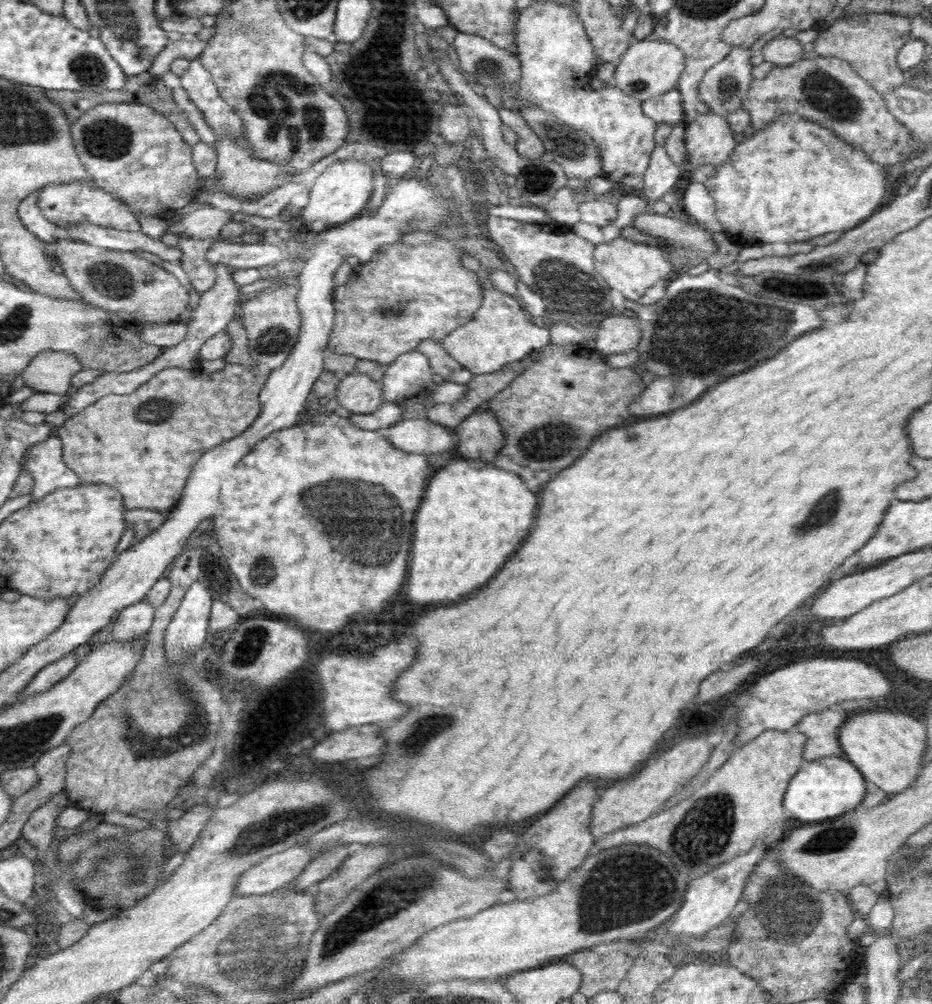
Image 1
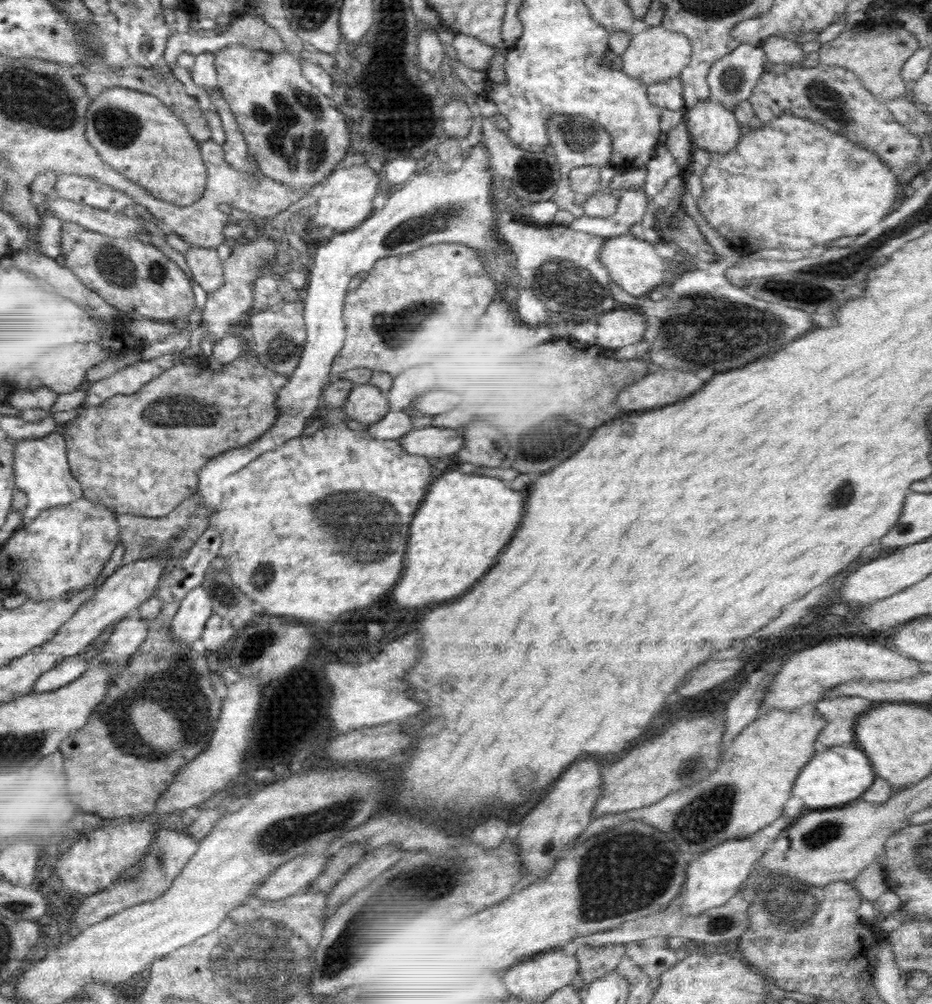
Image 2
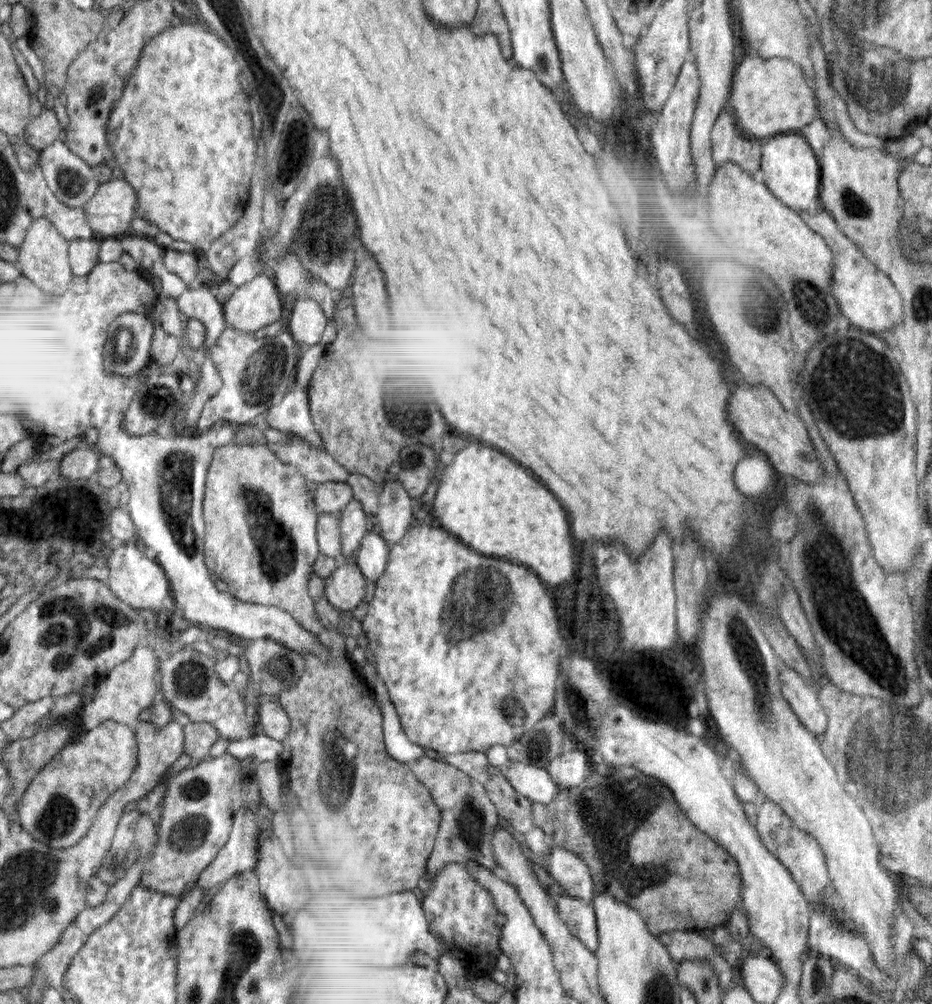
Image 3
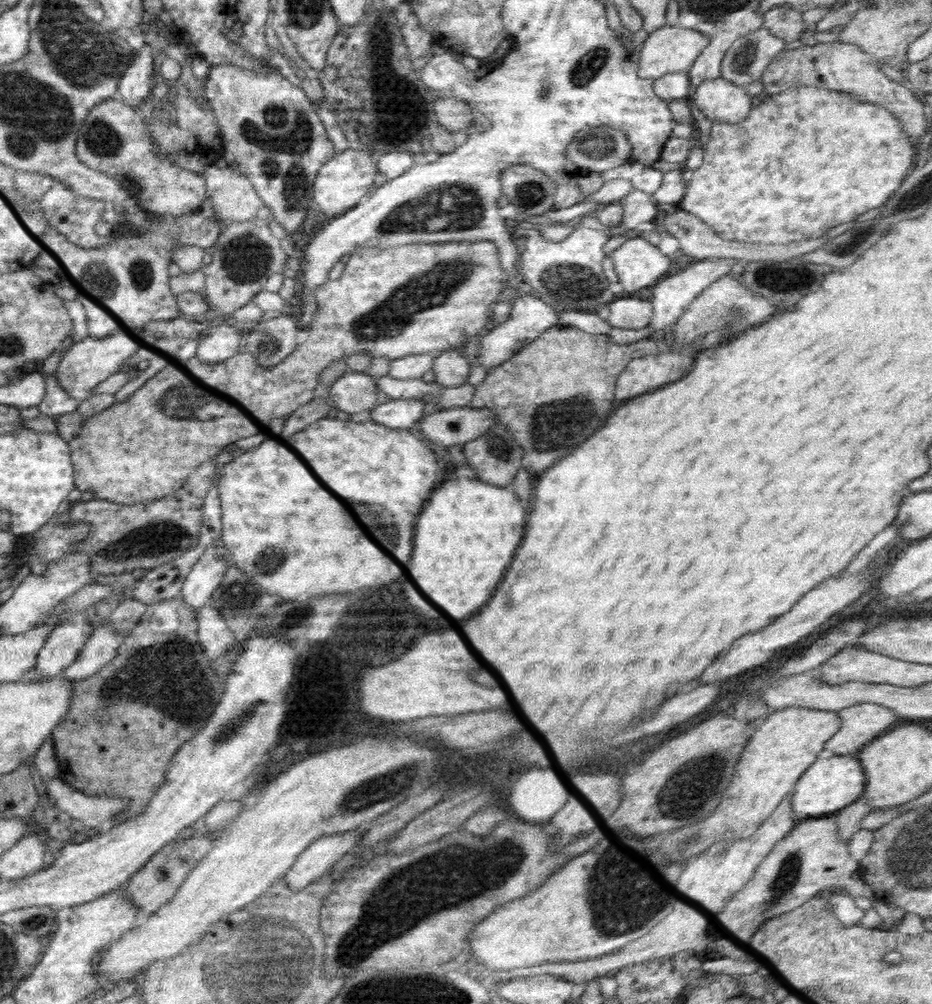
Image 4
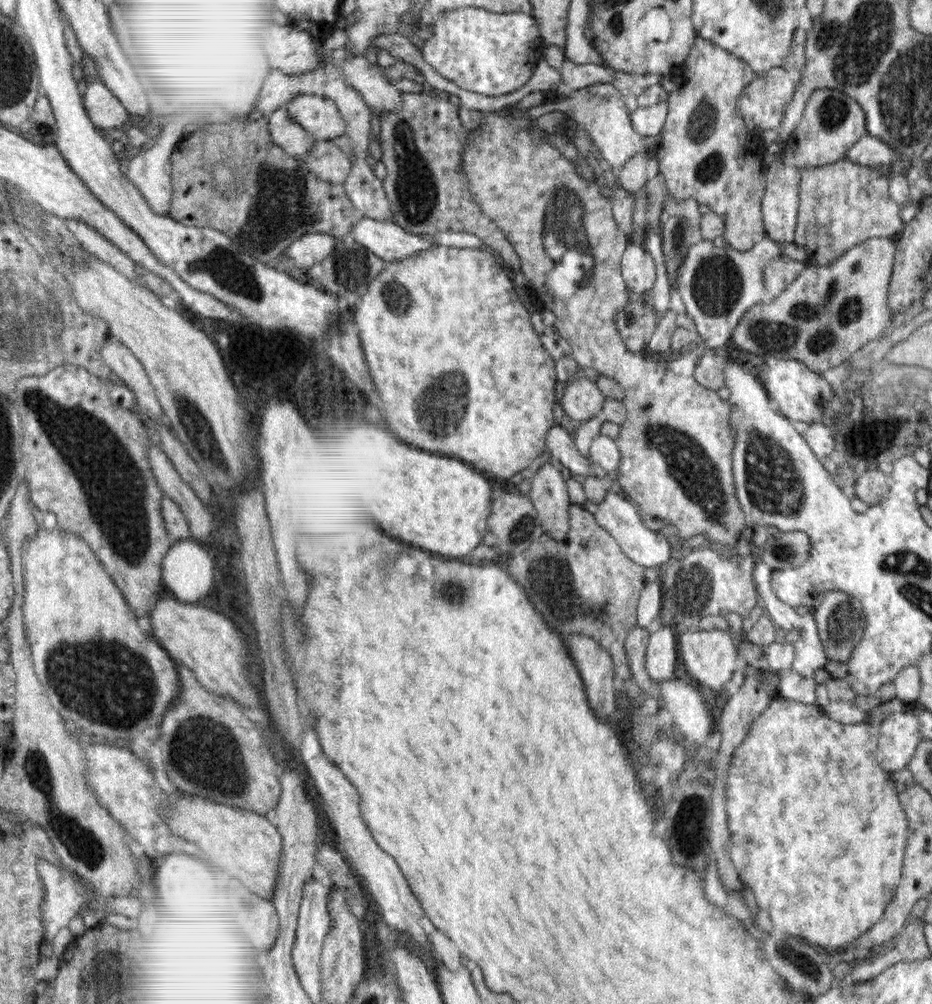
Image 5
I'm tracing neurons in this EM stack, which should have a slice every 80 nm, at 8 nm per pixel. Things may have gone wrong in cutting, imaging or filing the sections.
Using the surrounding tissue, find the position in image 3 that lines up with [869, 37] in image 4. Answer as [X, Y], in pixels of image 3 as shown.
[63, 48]

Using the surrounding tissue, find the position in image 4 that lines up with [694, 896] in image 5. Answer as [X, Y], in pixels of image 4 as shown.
[846, 272]

